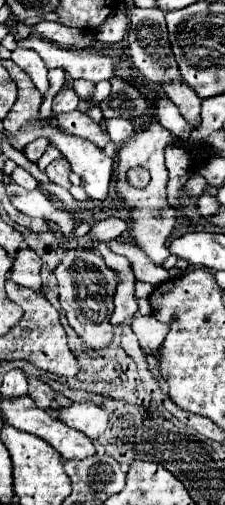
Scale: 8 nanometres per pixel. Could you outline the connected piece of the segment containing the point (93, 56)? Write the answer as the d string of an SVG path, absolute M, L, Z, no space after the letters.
M34 34L30 38L18 38L18 46L38 52L48 70L62 68L72 78L84 78L90 82L100 82L100 80L110 80L114 74L112 60L108 56L100 56L100 52L96 48L64 50L64 48L58 48L56 44L42 40Z

